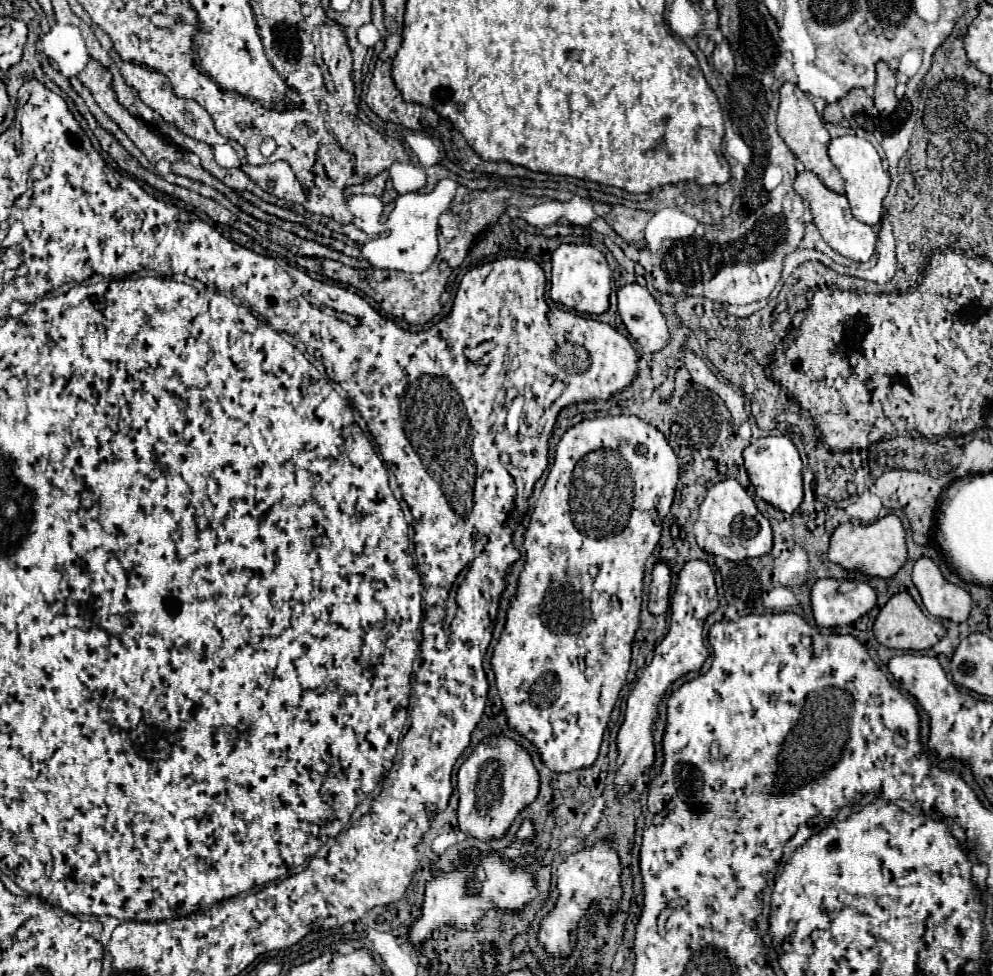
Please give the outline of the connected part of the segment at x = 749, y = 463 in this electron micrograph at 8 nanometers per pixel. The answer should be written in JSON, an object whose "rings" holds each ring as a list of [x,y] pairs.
{"rings":[[[770,435],[770,437],[758,439],[744,449],[742,457],[744,457],[744,467],[748,471],[750,483],[754,485],[756,495],[760,499],[778,507],[784,513],[792,513],[798,509],[798,505],[802,503],[804,497],[803,464],[796,445],[792,443],[792,439],[788,435]]]}

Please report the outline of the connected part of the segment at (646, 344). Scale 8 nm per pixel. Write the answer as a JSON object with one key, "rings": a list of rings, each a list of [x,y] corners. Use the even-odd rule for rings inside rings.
{"rings":[[[630,283],[618,291],[618,313],[644,353],[662,351],[670,339],[660,303],[646,287]]]}

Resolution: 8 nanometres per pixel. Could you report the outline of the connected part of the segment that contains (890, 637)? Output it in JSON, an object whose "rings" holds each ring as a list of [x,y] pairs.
{"rings":[[[904,591],[894,595],[878,613],[876,623],[874,623],[874,635],[876,639],[886,645],[886,647],[894,647],[894,649],[904,649],[904,651],[926,651],[930,647],[934,647],[944,635],[946,635],[946,627],[942,625],[942,621],[934,621],[928,619],[922,609],[914,603],[914,599]]]}

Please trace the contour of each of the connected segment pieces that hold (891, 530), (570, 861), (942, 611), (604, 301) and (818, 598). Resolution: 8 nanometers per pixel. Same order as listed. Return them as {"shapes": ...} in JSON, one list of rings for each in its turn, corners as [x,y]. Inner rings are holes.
{"shapes":[[[[886,515],[870,525],[852,525],[852,523],[838,525],[830,539],[828,559],[844,569],[862,571],[864,575],[874,575],[882,579],[896,575],[906,563],[906,539],[902,521],[896,515]]],[[[606,841],[590,847],[590,849],[582,849],[580,853],[566,857],[562,861],[562,865],[558,867],[558,903],[554,907],[554,911],[542,921],[540,927],[540,943],[546,947],[548,955],[556,957],[556,955],[566,955],[570,951],[568,945],[568,933],[578,927],[578,921],[582,919],[584,911],[594,905],[600,909],[618,909],[618,899],[622,895],[620,889],[620,861],[614,849],[608,847]]],[[[920,557],[914,563],[912,581],[920,591],[922,603],[930,615],[954,623],[962,623],[968,619],[972,609],[970,595],[962,587],[946,581],[940,567],[932,559]]],[[[560,245],[552,253],[552,287],[550,287],[550,297],[554,303],[564,305],[568,309],[576,309],[578,313],[588,313],[588,315],[600,315],[608,309],[608,295],[610,295],[610,269],[606,263],[606,257],[592,245]]],[[[820,579],[812,587],[812,613],[818,627],[858,621],[876,605],[876,591],[864,581]]]]}

